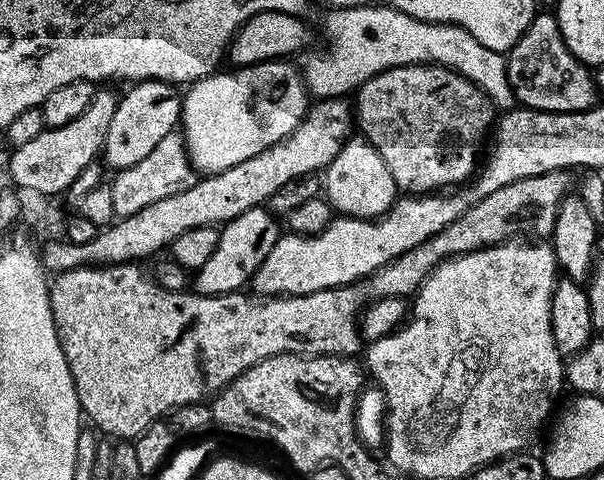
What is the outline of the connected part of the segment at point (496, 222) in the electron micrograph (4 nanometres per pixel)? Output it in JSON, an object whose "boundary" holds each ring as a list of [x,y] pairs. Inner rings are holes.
{"boundary":[[[553,170],[552,172],[544,172],[540,176],[528,176],[524,180],[516,180],[512,184],[504,184],[504,188],[499,188],[498,191],[492,192],[488,196],[484,196],[484,200],[472,204],[472,208],[468,208],[468,212],[464,212],[464,216],[452,220],[452,224],[448,224],[448,228],[440,228],[440,232],[436,232],[436,236],[424,240],[422,244],[416,244],[416,248],[404,252],[404,256],[396,256],[396,260],[384,264],[384,268],[372,272],[367,278],[361,278],[358,282],[349,282],[347,286],[334,286],[331,290],[321,290],[315,294],[251,296],[249,293],[246,295],[246,292],[216,295],[199,294],[197,292],[187,292],[186,290],[169,290],[168,288],[164,288],[160,283],[155,282],[153,277],[151,277],[147,271],[145,274],[140,268],[141,265],[131,264],[129,262],[107,264],[105,266],[81,266],[75,270],[65,270],[63,274],[54,274],[52,281],[49,283],[50,307],[52,308],[54,323],[58,329],[58,339],[62,345],[62,351],[68,360],[68,368],[72,372],[72,380],[74,381],[74,387],[76,388],[76,396],[78,397],[81,413],[85,415],[85,417],[87,414],[87,416],[95,422],[93,425],[97,427],[103,435],[109,436],[111,439],[137,440],[137,438],[140,437],[152,423],[165,419],[167,415],[164,412],[164,408],[167,408],[166,404],[168,404],[168,396],[162,396],[160,390],[154,390],[154,396],[152,396],[152,374],[170,374],[170,372],[174,372],[174,356],[186,356],[186,336],[218,336],[218,334],[226,334],[226,336],[230,336],[230,338],[240,338],[240,334],[258,334],[258,336],[266,336],[266,338],[268,338],[268,342],[270,342],[268,348],[282,348],[282,346],[284,346],[284,354],[305,354],[307,356],[319,354],[320,356],[332,356],[333,358],[345,358],[347,356],[357,355],[357,350],[359,349],[359,353],[364,346],[364,339],[360,329],[360,315],[362,311],[377,298],[387,298],[388,296],[396,296],[397,298],[400,298],[413,295],[422,287],[422,281],[424,281],[429,274],[441,264],[441,262],[445,262],[448,258],[455,258],[456,256],[467,254],[473,250],[482,250],[486,246],[496,246],[500,242],[511,241],[515,236],[533,236],[538,240],[549,239],[550,233],[553,232],[554,225],[556,224],[556,214],[560,208],[562,199],[565,198],[567,194],[571,193],[572,186],[570,186],[570,176],[571,175],[567,173],[567,171]]]}

